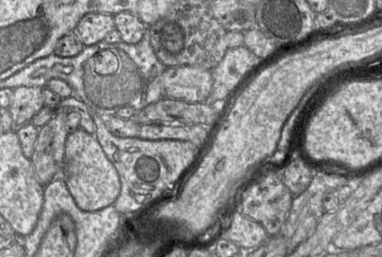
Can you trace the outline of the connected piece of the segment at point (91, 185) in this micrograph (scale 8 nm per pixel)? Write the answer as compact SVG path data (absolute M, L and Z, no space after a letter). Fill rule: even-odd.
M81 128L66 138L63 178L76 205L85 212L95 212L113 205L121 190L118 172L107 158L96 136Z

